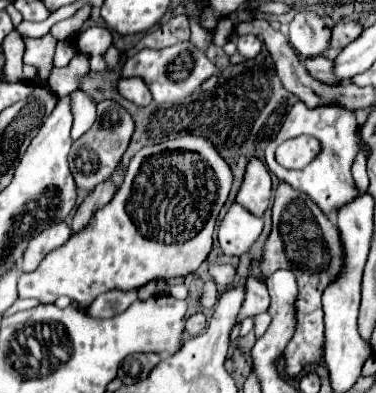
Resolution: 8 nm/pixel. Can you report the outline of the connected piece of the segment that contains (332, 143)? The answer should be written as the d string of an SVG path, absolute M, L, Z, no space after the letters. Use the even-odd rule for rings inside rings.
M297 102L291 112L287 114L279 136L275 138L273 144L269 144L265 148L265 162L269 166L269 170L279 178L289 182L293 188L305 192L307 196L311 196L311 200L327 214L329 210L339 210L345 202L353 200L359 196L359 192L353 186L353 178L351 178L351 164L353 158L359 150L359 138L355 136L355 114L351 110L347 110L345 106L317 106L317 108L309 108L303 106L303 102ZM301 134L309 134L313 138L319 140L321 150L317 152L317 156L303 168L303 170L287 170L285 166L279 166L279 162L275 160L275 148L279 144L283 144L289 138L301 136Z

